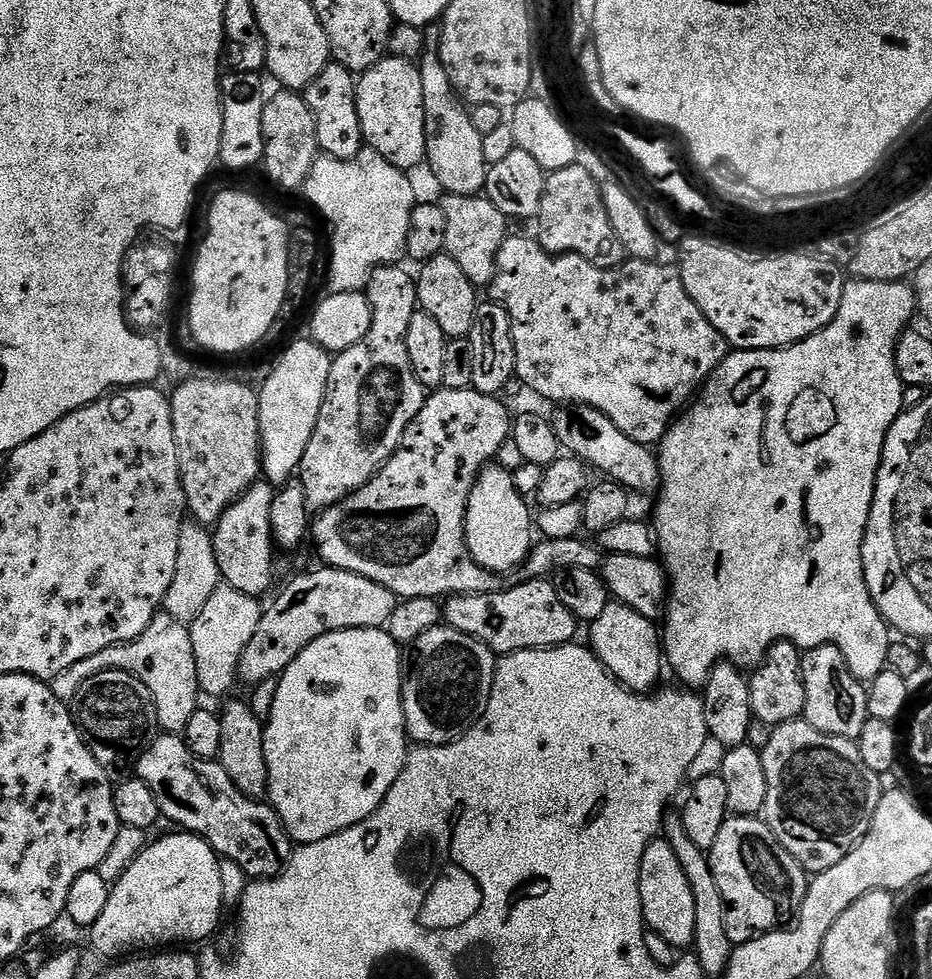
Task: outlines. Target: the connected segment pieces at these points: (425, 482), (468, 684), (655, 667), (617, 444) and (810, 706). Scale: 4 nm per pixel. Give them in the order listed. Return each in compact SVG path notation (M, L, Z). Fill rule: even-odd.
M441 387L439 390L433 391L425 399L420 413L412 419L410 426L404 432L398 450L378 475L366 486L350 493L341 504L330 506L325 512L319 513L315 517L310 528L310 540L311 543L316 543L316 552L324 559L321 561L329 568L346 570L350 574L370 578L370 582L378 582L382 586L386 586L386 590L390 590L400 600L409 600L410 598L430 598L434 600L450 596L473 596L474 594L486 594L487 592L504 592L513 587L514 580L512 580L511 575L490 572L474 562L464 537L464 519L466 518L468 499L472 493L472 487L476 484L476 479L479 478L480 473L495 461L492 459L499 454L500 447L503 444L507 445L510 440L510 415L508 416L508 408L502 401L503 399L500 396L487 396L477 392L473 387L463 388L462 390Z
M437 626L426 630L426 634L422 634L422 638L418 638L418 642L414 642L407 649L406 663L402 668L402 706L404 707L404 725L408 728L409 737L420 746L430 744L453 744L455 740L461 740L461 738L482 718L482 714L490 702L490 694L492 693L494 678L496 677L496 661L497 657L486 645L482 642L478 642L474 638L470 638L466 634L462 634L458 630L447 626Z
M609 602L606 610L602 610L602 614L591 621L590 628L592 652L619 684L637 694L651 693L657 687L655 684L660 680L660 671L665 671L666 661L662 632L653 621L642 618L642 614L630 610L630 606Z
M564 406L557 416L551 417L554 434L558 434L561 449L569 457L582 461L589 469L598 471L613 484L620 484L629 493L652 492L660 487L660 461L657 453L649 445L626 438L606 414L583 406Z
M833 644L809 648L803 653L802 682L806 686L806 706L803 719L808 721L814 730L827 736L837 736L847 740L859 741L862 726L870 719L868 714L868 693L865 685L846 666L842 650Z

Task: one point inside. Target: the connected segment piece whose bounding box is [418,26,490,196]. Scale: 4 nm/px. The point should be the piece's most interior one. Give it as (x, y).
(454, 154)

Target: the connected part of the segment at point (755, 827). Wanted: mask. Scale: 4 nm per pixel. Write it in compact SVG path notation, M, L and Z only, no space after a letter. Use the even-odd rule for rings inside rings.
M729 815L722 830L718 830L718 838L714 838L714 846L708 852L708 861L714 874L714 882L718 882L718 891L722 893L722 902L726 906L726 934L730 934L733 946L745 944L755 936L777 931L781 926L787 925L800 911L806 898L809 873L781 846L763 819Z

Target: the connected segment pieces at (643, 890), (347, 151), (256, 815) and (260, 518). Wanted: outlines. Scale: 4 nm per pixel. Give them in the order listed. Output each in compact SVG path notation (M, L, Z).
M666 839L652 840L650 846L646 846L646 854L642 854L640 897L647 931L666 938L666 942L677 950L691 949L694 942L694 890L690 890L690 881Z
M329 62L310 82L310 86L303 89L302 98L306 106L310 106L310 114L314 114L316 127L316 146L325 156L333 156L339 160L352 160L358 153L365 151L362 122L358 122L358 98L356 97L357 77L346 66Z
M157 735L156 741L136 763L134 776L135 779L146 782L146 786L150 786L160 807L160 815L165 821L176 824L172 826L177 829L201 836L216 851L217 857L225 861L233 860L248 878L270 880L284 871L284 865L288 863L288 858L294 851L294 844L276 816L275 808L271 803L252 800L246 794L242 794L238 786L230 782L226 770L217 761L197 760L196 755L186 746L183 735Z
M258 482L238 498L222 514L220 521L211 529L214 542L214 554L218 558L218 570L223 583L234 586L234 590L242 590L242 594L250 594L257 598L272 588L272 579L276 576L276 556L278 549L272 542L270 530L270 502L274 495L273 485Z

